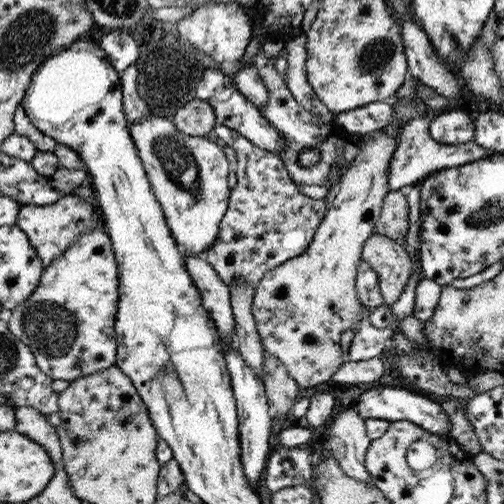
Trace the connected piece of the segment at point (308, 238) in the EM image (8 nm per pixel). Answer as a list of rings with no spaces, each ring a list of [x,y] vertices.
[[[217,124],[214,129],[216,137],[223,140],[236,154],[237,184],[230,198],[229,212],[222,218],[216,244],[204,252],[204,258],[217,270],[221,279],[228,285],[236,283],[236,279],[246,280],[254,288],[262,281],[265,273],[282,265],[294,257],[306,254],[317,232],[318,224],[325,218],[326,204],[322,200],[314,200],[300,191],[300,186],[293,181],[285,162],[276,153],[265,148],[254,146],[252,142],[232,128]]]

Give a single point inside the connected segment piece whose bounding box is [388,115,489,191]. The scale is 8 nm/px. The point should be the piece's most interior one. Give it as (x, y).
(418, 155)

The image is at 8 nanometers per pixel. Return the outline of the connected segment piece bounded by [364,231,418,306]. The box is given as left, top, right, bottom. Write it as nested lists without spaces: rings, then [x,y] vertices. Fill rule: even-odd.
[[[375,231],[365,242],[364,259],[380,276],[381,293],[385,302],[389,306],[395,306],[412,271],[418,269],[406,253],[404,244]]]

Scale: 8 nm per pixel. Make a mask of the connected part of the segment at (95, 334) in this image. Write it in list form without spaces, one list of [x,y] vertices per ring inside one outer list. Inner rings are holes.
[[[93,226],[87,230],[77,241],[56,261],[48,266],[44,266],[44,272],[41,276],[39,287],[23,302],[11,310],[10,321],[8,326],[13,335],[17,335],[22,343],[30,348],[36,355],[37,365],[41,367],[50,378],[54,380],[73,381],[82,376],[97,373],[99,370],[108,369],[110,366],[117,364],[117,331],[116,320],[118,301],[120,300],[120,271],[118,270],[116,251],[113,249],[113,242],[110,240],[109,233],[101,226]]]

